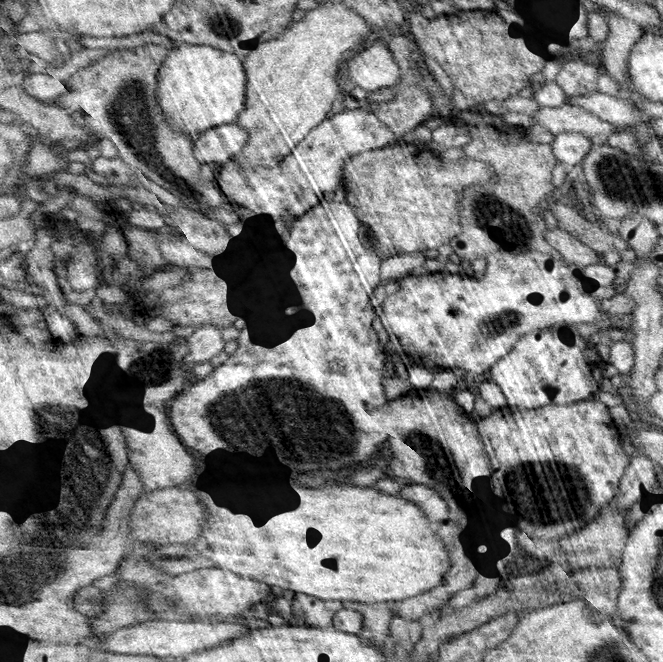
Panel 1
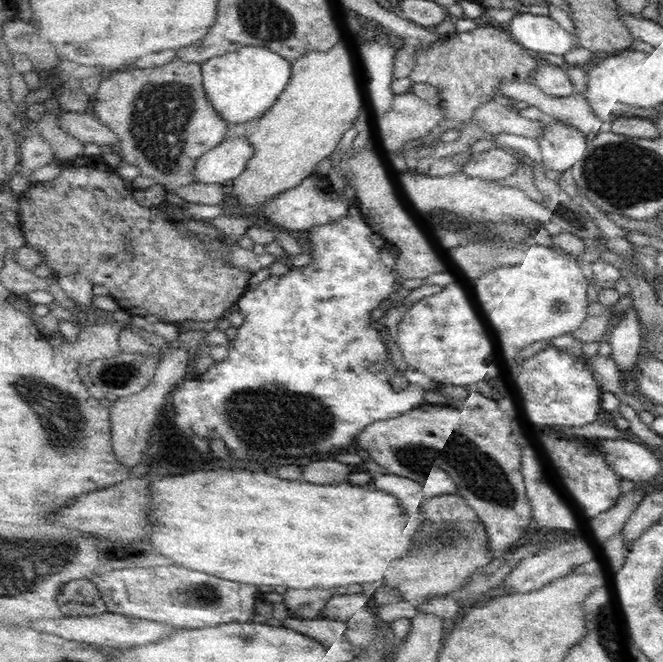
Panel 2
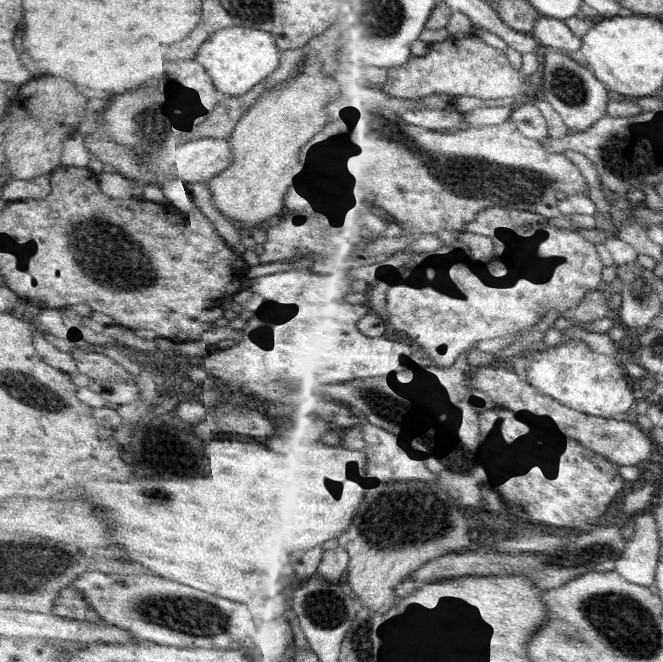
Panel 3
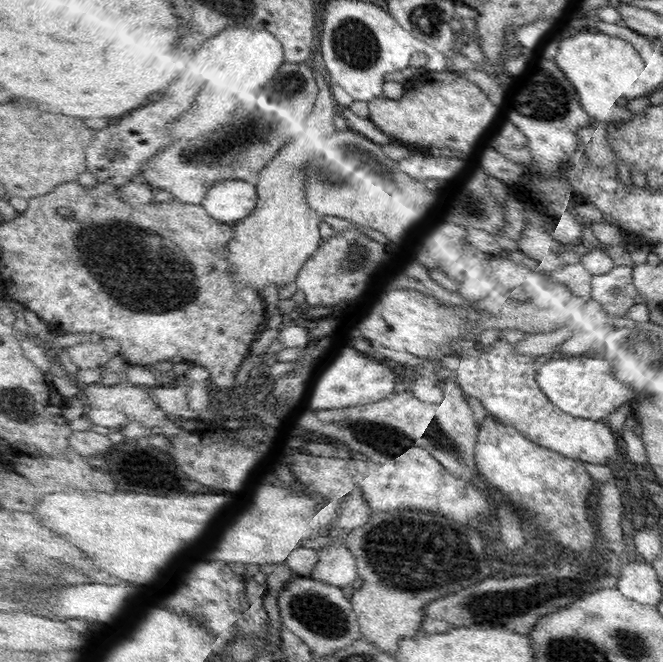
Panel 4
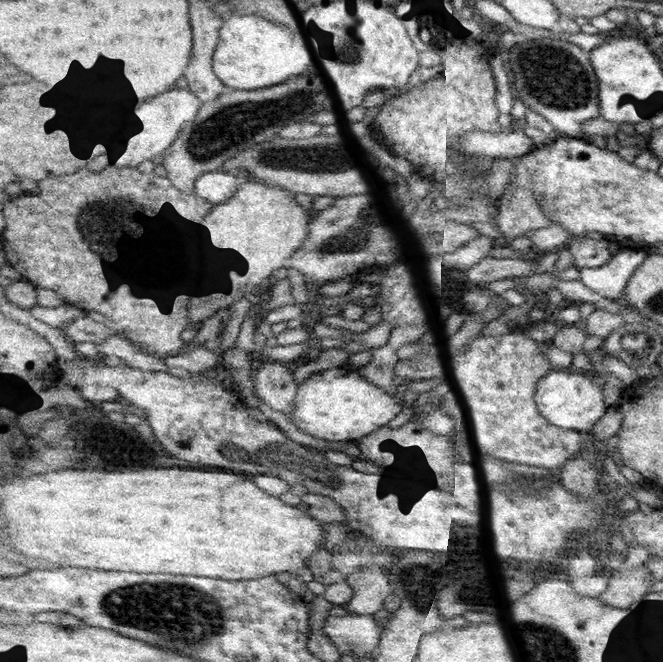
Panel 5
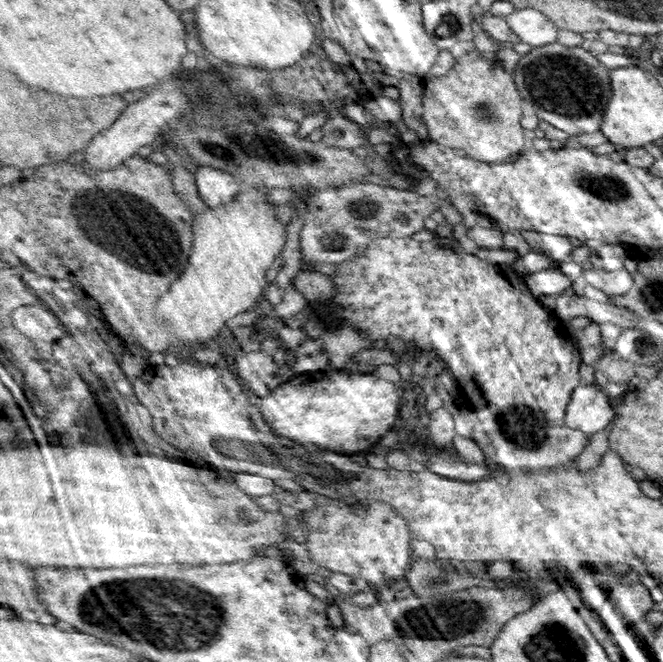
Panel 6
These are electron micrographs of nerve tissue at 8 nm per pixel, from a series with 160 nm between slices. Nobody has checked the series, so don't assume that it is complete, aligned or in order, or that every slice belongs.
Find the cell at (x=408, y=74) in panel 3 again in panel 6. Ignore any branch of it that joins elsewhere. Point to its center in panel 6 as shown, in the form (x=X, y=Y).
(x=476, y=108)

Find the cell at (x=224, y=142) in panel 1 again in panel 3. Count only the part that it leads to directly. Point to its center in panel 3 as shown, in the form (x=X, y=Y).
(x=200, y=161)

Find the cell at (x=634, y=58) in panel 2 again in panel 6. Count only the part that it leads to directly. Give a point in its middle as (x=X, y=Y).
(x=642, y=111)

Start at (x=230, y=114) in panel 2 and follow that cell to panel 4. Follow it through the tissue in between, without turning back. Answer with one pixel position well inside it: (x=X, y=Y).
(x=241, y=58)

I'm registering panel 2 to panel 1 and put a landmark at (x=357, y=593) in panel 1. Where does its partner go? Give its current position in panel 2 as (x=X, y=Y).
(x=345, y=583)

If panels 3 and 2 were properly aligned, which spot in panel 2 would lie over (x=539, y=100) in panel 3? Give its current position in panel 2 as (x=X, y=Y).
(x=521, y=142)

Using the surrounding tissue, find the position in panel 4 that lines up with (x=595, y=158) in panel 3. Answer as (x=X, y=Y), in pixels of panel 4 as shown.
(x=589, y=165)

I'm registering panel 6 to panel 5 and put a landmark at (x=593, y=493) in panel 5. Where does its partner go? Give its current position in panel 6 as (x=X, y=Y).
(x=607, y=495)

